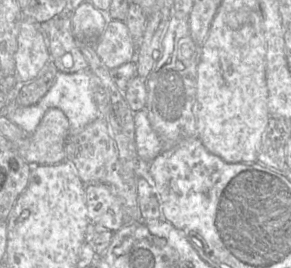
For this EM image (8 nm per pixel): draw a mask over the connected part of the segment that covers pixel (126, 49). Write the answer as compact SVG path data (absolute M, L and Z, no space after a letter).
M119 20L107 22L95 46L96 53L110 70L134 61L137 49L125 21Z

